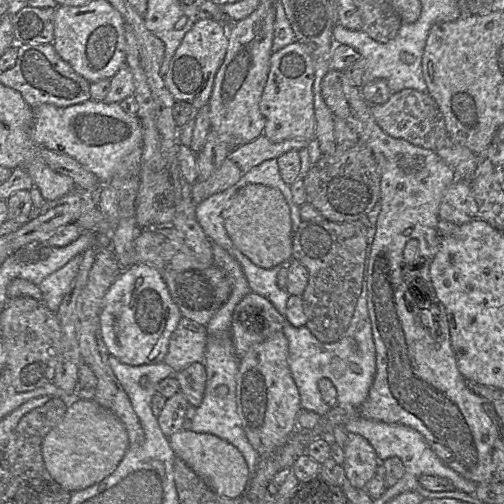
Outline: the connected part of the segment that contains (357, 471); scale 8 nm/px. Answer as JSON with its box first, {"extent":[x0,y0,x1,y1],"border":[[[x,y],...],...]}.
{"extent":[343,433,381,489],"border":[[[348,433],[343,451],[345,456],[343,469],[350,484],[355,488],[366,489],[366,484],[381,463],[374,448],[363,436]]]}

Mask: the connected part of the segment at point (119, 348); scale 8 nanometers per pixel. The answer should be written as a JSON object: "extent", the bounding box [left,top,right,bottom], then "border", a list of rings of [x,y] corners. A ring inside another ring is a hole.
{"extent":[100,263,182,366],"border":[[[144,263],[123,269],[106,292],[100,329],[108,353],[130,366],[163,362],[172,333],[182,318],[159,271]]]}

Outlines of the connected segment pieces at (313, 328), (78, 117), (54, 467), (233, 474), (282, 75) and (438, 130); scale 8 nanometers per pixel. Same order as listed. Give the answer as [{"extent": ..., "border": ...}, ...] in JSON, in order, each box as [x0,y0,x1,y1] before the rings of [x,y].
[{"extent":[292,216,368,343],"border":[[[322,216],[302,221],[293,237],[292,260],[303,264],[309,273],[309,281],[301,295],[306,315],[306,327],[323,343],[335,343],[346,333],[358,298],[362,292],[364,266],[368,239],[368,226],[361,220],[331,222]]]},{"extent":[31,99,142,182],"border":[[[89,99],[68,107],[41,104],[33,108],[31,137],[48,150],[76,159],[100,182],[109,181],[123,159],[137,147],[142,147],[142,129],[136,115],[126,113],[119,103]]]},{"extent":[42,399,129,493],"border":[[[72,399],[66,414],[43,439],[42,457],[51,477],[70,493],[86,489],[107,478],[129,446],[121,421],[94,400]]]},{"extent":[168,430,250,498],"border":[[[183,430],[168,438],[176,457],[183,460],[217,495],[225,498],[241,498],[248,489],[250,472],[240,451],[226,440],[213,434]]]},{"extent":[260,41,315,142],"border":[[[295,41],[273,52],[267,83],[260,100],[260,111],[265,120],[263,134],[272,142],[290,139],[313,139],[315,111],[313,84],[315,70],[309,48]]]},{"extent":[370,88,448,151],"border":[[[405,88],[392,94],[384,104],[370,105],[370,110],[385,133],[423,148],[435,151],[448,135],[443,114],[428,92]]]}]

